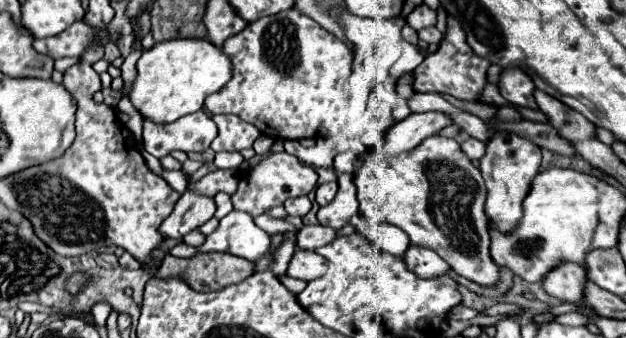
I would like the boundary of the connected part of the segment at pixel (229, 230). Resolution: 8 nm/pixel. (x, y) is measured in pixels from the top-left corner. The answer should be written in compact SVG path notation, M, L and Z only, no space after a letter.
M230 211L214 233L210 233L202 247L190 247L180 241L170 253L176 257L192 257L198 251L224 251L244 259L262 259L272 245L272 237L254 225L252 217L244 211Z

